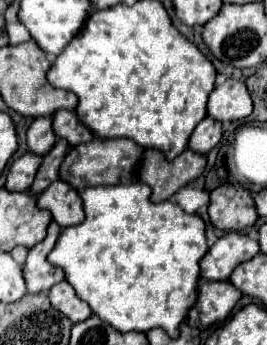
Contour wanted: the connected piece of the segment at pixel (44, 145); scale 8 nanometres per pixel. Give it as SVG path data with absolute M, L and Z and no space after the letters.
M51 116L45 118L35 118L33 124L27 130L27 146L31 152L45 156L45 152L49 152L49 148L53 148L57 136L53 132L53 120Z

